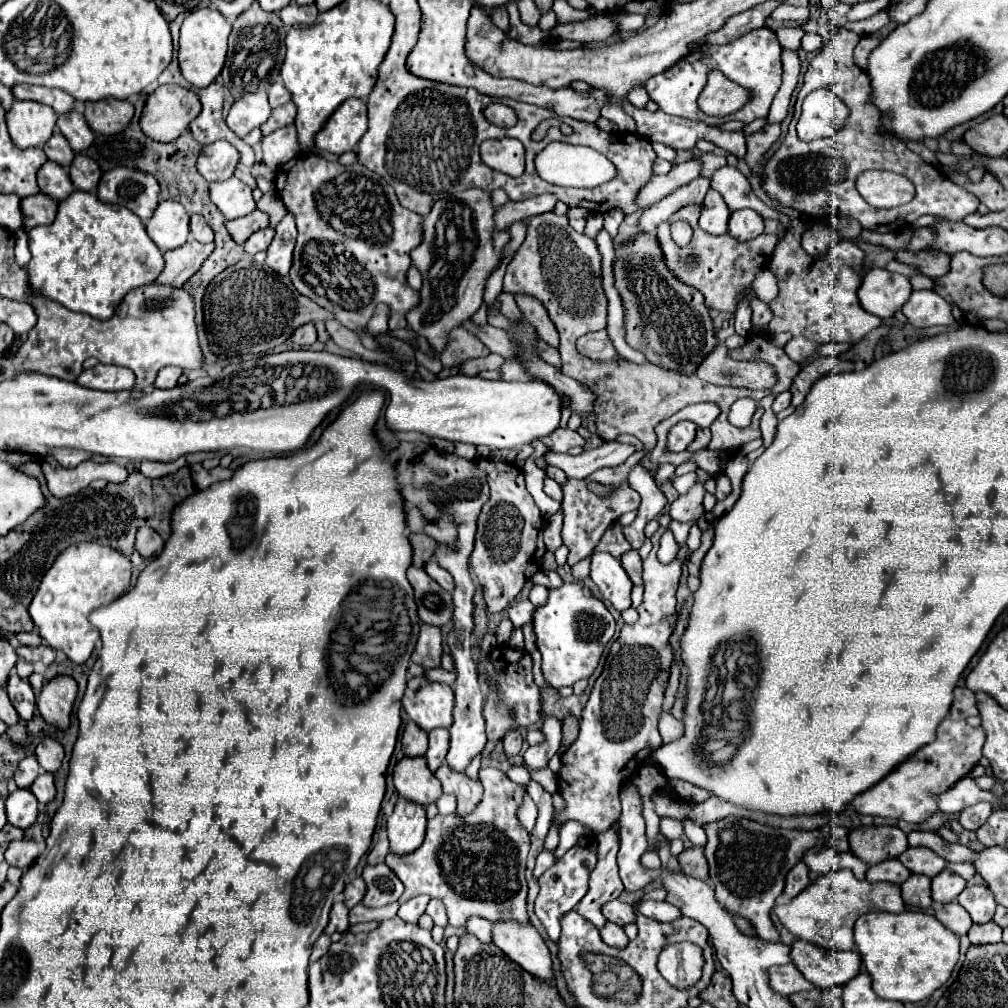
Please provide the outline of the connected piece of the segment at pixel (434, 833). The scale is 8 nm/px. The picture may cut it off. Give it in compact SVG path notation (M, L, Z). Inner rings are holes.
M480 768L480 782L484 786L484 796L474 814L464 818L456 818L456 814L438 814L428 820L426 840L416 852L386 856L386 866L406 888L398 902L404 904L416 894L426 894L430 898L438 896L454 928L466 926L466 920L472 916L482 916L494 924L504 920L530 924L526 910L528 884L524 876L530 834L518 820L518 808L526 796L526 786L512 782L498 768Z

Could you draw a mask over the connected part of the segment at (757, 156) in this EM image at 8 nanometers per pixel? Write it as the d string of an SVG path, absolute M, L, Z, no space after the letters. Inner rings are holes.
M768 124L760 132L754 132L754 134L746 136L748 150L746 150L744 160L758 176L760 176L760 166L762 166L758 162L762 160L764 152L774 144L774 140L778 140L778 136L780 136L780 124Z

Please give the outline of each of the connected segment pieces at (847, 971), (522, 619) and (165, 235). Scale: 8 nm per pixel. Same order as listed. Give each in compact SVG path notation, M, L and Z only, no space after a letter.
M796 940L792 944L792 962L804 974L808 982L820 990L830 986L844 986L856 974L860 974L860 954L856 950L828 950L808 940Z
M516 602L508 608L508 614L510 614L510 620L516 628L524 626L524 624L532 624L532 616L534 616L534 606L530 602Z
M172 200L160 202L146 224L146 232L162 252L182 246L188 238L188 214L184 206Z

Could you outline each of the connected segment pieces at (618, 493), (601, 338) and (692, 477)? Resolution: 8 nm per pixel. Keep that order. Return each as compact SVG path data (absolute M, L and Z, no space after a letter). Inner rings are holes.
M640 450L636 454L632 454L628 458L628 462L624 462L622 466L616 468L602 468L596 470L594 474L590 474L584 480L574 480L570 478L562 490L564 490L564 500L562 500L562 510L564 510L564 528L562 528L562 540L564 544L570 548L570 556L568 556L568 564L574 566L576 562L580 562L582 558L590 556L590 552L594 550L594 546L600 542L602 534L606 532L608 526L612 526L618 516L632 512L638 508L640 504L640 496L628 486L628 474L630 470L636 466L636 462L640 462L640 458L646 454L646 450ZM588 482L600 482L604 486L610 486L612 492L606 498L596 496L592 490L588 490Z
M606 330L586 334L586 336L578 338L576 348L578 348L580 354L584 354L584 356L588 356L592 360L612 360L612 358L618 356L612 342L606 336Z
M690 472L690 474L684 474L684 476L680 476L680 478L674 478L672 480L672 484L674 484L674 488L680 492L680 494L686 494L694 484L696 484L696 472Z

